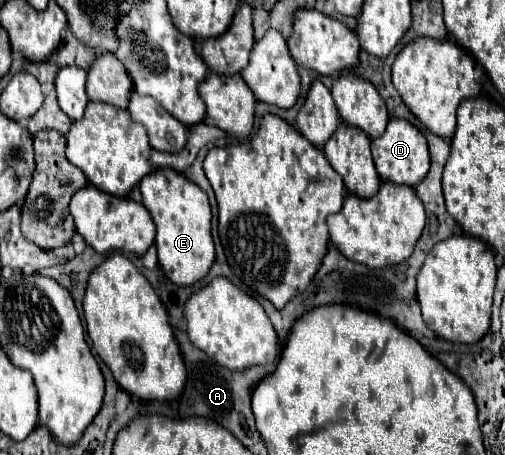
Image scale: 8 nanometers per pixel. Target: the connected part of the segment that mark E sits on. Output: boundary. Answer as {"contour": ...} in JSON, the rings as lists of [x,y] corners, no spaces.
{"contour":[[[157,168],[149,172],[141,180],[139,188],[143,194],[143,204],[157,226],[155,248],[159,266],[171,282],[177,282],[179,286],[191,286],[209,272],[215,260],[215,246],[211,236],[211,204],[207,194],[173,168]]]}

